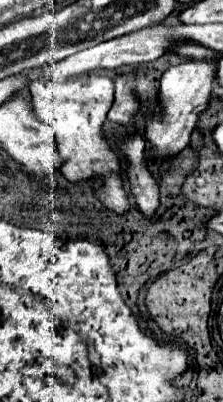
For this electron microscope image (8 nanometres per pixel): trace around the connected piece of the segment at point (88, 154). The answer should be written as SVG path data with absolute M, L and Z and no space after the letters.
M81 74L77 78L67 78L65 82L33 80L29 84L29 90L33 96L35 118L53 128L55 142L63 158L63 166L61 166L63 176L71 182L81 182L95 174L105 176L105 186L97 192L99 200L117 214L127 212L129 200L117 176L119 160L111 152L101 130L107 112L113 104L113 80L99 74Z

